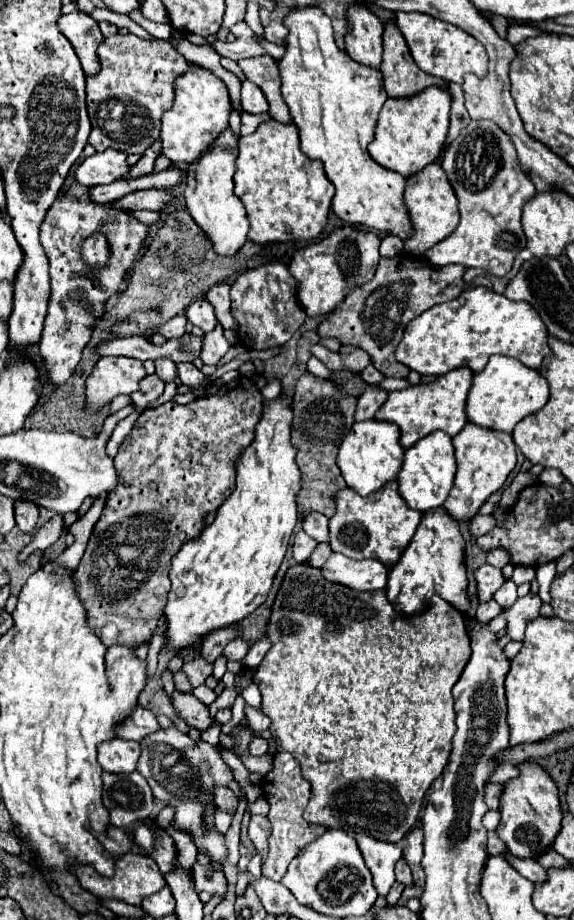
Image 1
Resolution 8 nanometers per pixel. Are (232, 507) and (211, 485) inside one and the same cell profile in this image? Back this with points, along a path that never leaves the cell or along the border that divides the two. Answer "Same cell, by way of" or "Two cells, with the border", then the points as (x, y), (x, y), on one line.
Two cells, with the border (216, 511), (235, 489), (236, 472), (234, 461), (239, 452), (249, 446), (255, 439), (255, 426), (259, 422)

